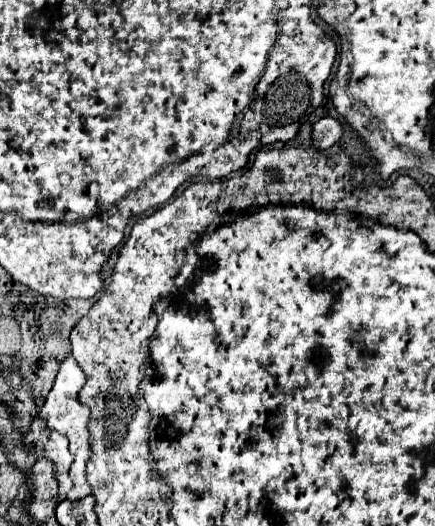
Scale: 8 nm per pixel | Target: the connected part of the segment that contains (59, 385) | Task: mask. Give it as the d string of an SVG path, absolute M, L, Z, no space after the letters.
M68 354L64 358L64 362L60 364L60 370L58 370L58 376L56 376L56 382L52 386L52 390L48 392L46 396L46 402L44 406L40 408L40 418L46 416L46 422L48 422L48 428L64 434L68 440L70 440L70 454L74 456L74 462L72 462L72 482L74 482L74 488L68 492L68 500L80 500L84 496L88 496L92 490L90 490L90 484L86 480L86 462L90 460L90 440L88 440L88 418L90 418L90 408L86 404L80 402L78 398L78 392L80 388L84 386L86 382L86 376L82 372L82 368L78 366L78 362L72 358L72 354Z

